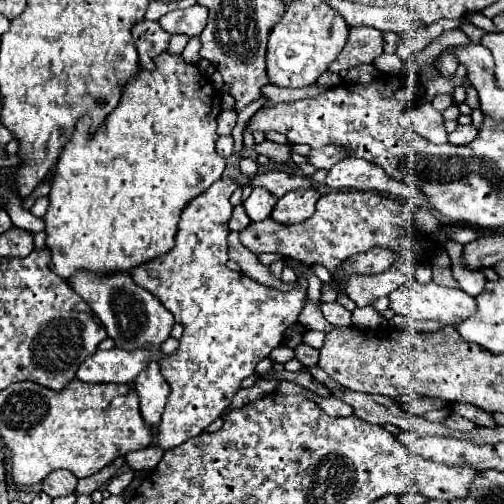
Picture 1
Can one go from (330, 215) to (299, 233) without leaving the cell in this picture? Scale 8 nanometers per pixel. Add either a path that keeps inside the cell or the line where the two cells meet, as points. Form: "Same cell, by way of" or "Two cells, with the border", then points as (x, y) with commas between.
Same cell, by way of (318, 215)

